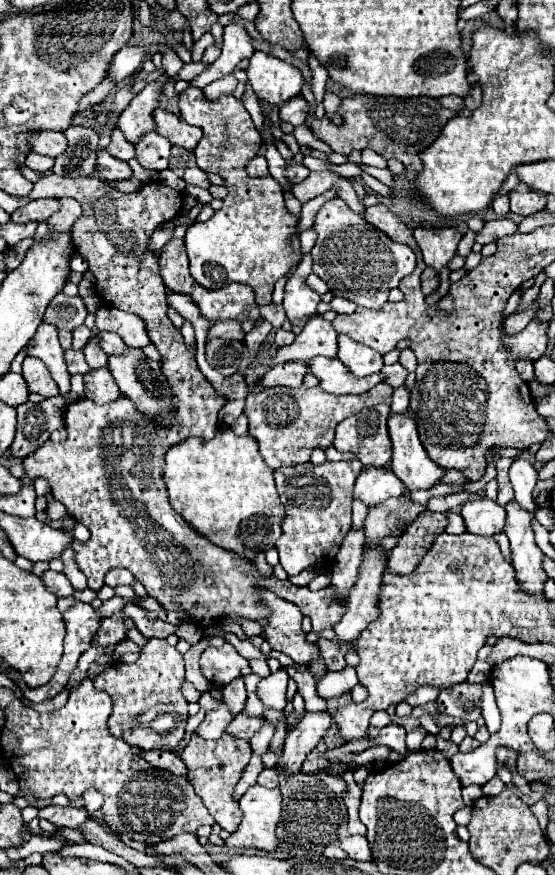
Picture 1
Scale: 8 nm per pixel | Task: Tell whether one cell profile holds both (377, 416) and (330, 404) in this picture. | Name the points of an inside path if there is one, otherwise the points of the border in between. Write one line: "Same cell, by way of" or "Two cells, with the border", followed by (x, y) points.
Two cells, with the border (333, 445), (336, 427), (343, 420), (356, 416), (366, 407), (373, 408), (377, 404), (390, 405)

